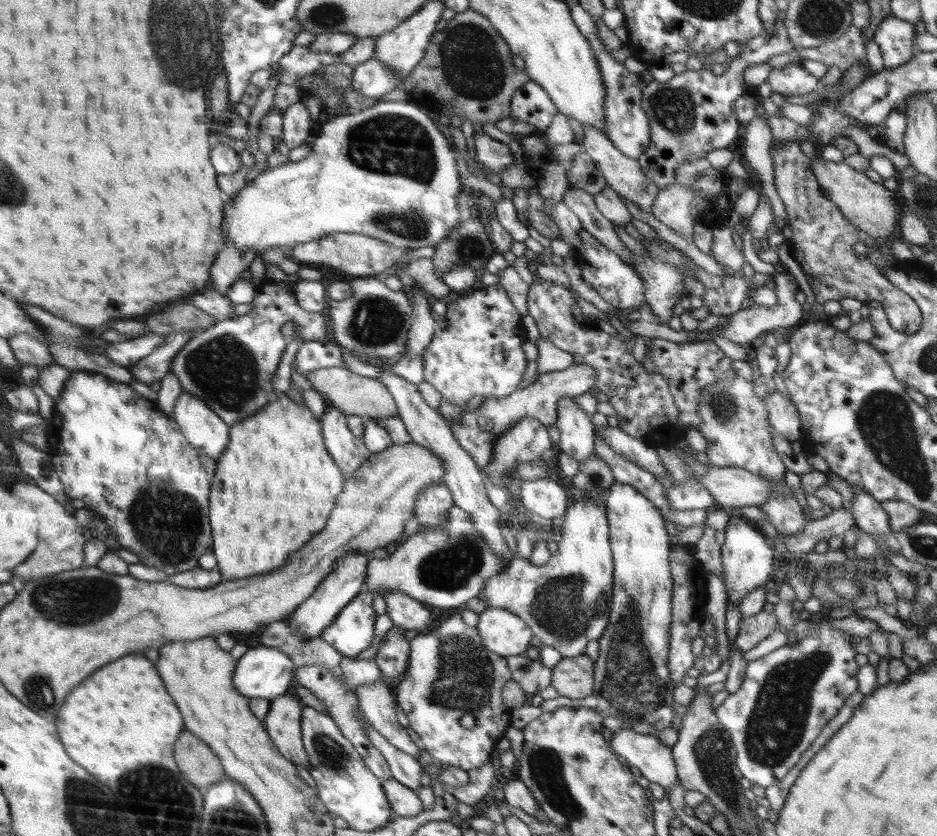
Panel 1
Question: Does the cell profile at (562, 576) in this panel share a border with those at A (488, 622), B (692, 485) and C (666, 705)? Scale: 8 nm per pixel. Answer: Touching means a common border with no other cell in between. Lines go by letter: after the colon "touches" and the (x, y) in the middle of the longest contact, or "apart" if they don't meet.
A: touches (515, 615)
B: apart
C: touches (612, 566)

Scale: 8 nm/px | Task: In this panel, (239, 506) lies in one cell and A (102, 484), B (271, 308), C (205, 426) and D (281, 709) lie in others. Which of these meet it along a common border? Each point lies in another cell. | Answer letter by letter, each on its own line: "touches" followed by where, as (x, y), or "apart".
A: touches (209, 506)
B: touches (256, 412)
C: touches (226, 444)
D: apart

